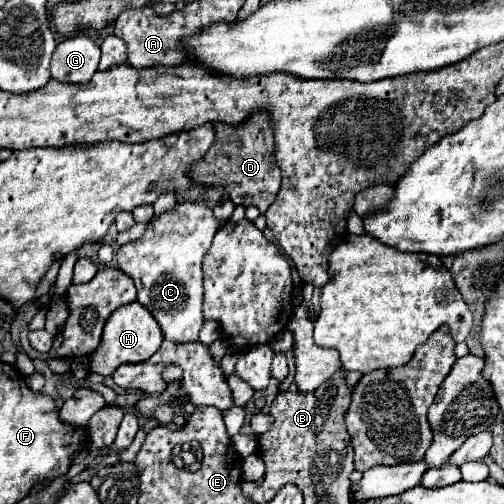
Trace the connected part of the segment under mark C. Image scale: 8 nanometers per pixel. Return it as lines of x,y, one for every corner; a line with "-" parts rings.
177,196
171,212
153,220
145,234
119,248
117,264
137,286
137,302
149,308
163,330
165,340
195,342
203,326
203,256
207,254
221,222
203,202
189,202

